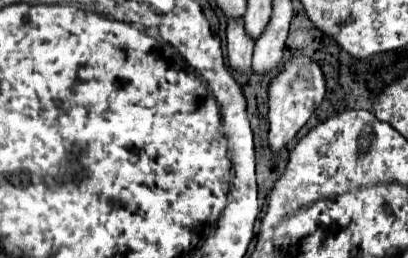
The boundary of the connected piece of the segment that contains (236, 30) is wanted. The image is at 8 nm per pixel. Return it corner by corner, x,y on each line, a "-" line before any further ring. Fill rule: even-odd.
229,21
227,25
227,59
229,67
249,75
251,73
251,57
253,57
253,41
243,33
243,21

